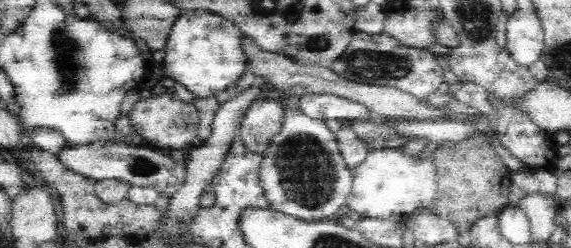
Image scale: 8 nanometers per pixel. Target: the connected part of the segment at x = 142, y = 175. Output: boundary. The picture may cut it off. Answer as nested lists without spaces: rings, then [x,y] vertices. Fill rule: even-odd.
[[[121,139],[91,140],[82,144],[65,142],[56,153],[57,161],[67,169],[83,177],[101,181],[118,179],[127,182],[131,188],[152,187],[163,197],[173,196],[186,178],[186,164],[182,157],[163,155],[163,152],[145,148],[139,144],[132,145]]]

